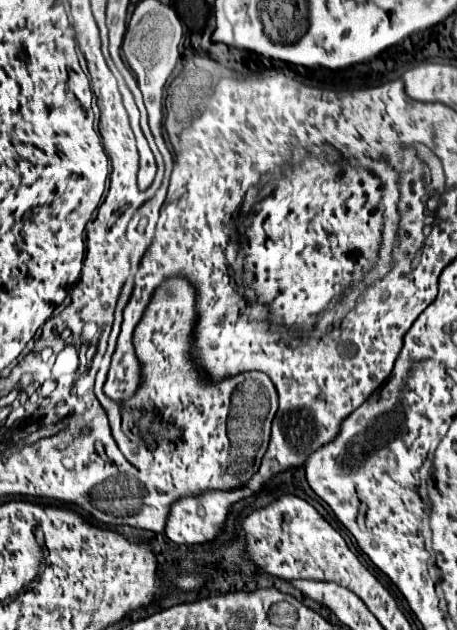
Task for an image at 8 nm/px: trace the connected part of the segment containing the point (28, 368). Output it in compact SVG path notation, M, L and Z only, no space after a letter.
M34 349L24 358L24 362L17 366L23 366L23 372L30 373L34 380L38 380L38 377L46 377L47 380L51 378L50 364L43 362L40 354L35 353Z

